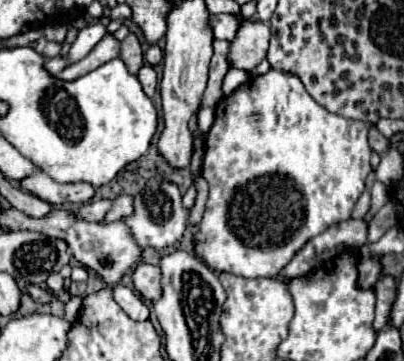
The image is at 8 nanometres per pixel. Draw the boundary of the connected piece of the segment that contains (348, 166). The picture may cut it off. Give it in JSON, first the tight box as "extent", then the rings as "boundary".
{"extent":[195,70,373,279],"boundary":[[[269,70],[265,76],[251,76],[249,82],[241,84],[233,94],[221,98],[221,102],[215,106],[215,122],[205,140],[205,158],[201,166],[201,174],[209,182],[209,200],[205,204],[205,214],[199,224],[195,254],[201,256],[209,268],[219,272],[226,271],[247,279],[277,278],[277,274],[287,266],[293,254],[305,246],[305,242],[325,232],[329,226],[351,218],[353,206],[357,198],[361,196],[361,192],[365,190],[365,180],[367,180],[367,174],[371,172],[371,166],[369,166],[371,148],[367,142],[367,132],[371,126],[373,124],[369,122],[347,120],[337,114],[331,114],[327,108],[323,108],[309,96],[309,92],[305,90],[305,86],[295,74],[281,72],[281,70]]]}

